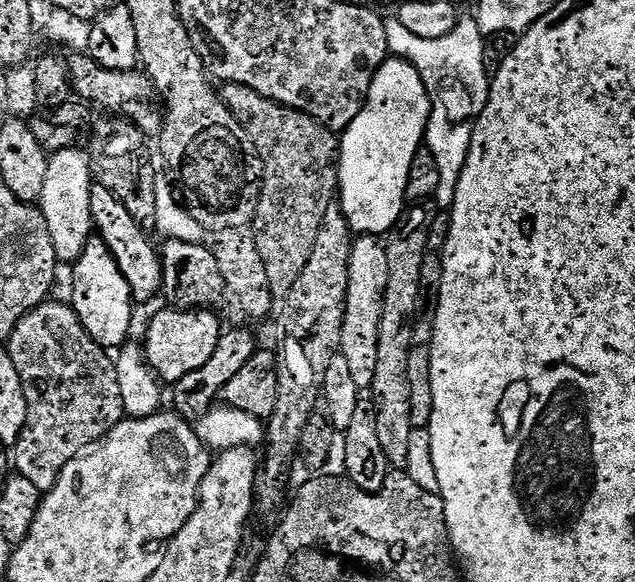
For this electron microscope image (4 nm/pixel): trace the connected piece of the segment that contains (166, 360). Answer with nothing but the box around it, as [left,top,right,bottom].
[142,308,222,384]

